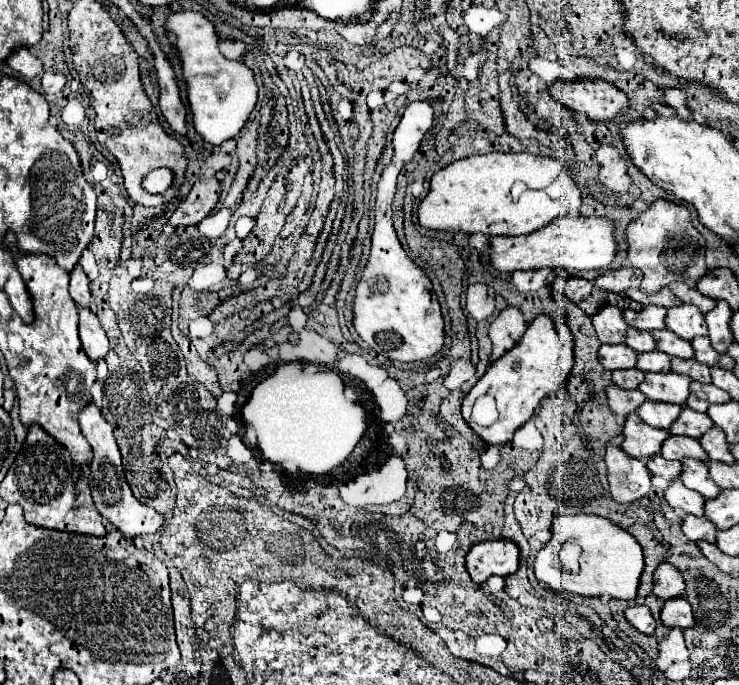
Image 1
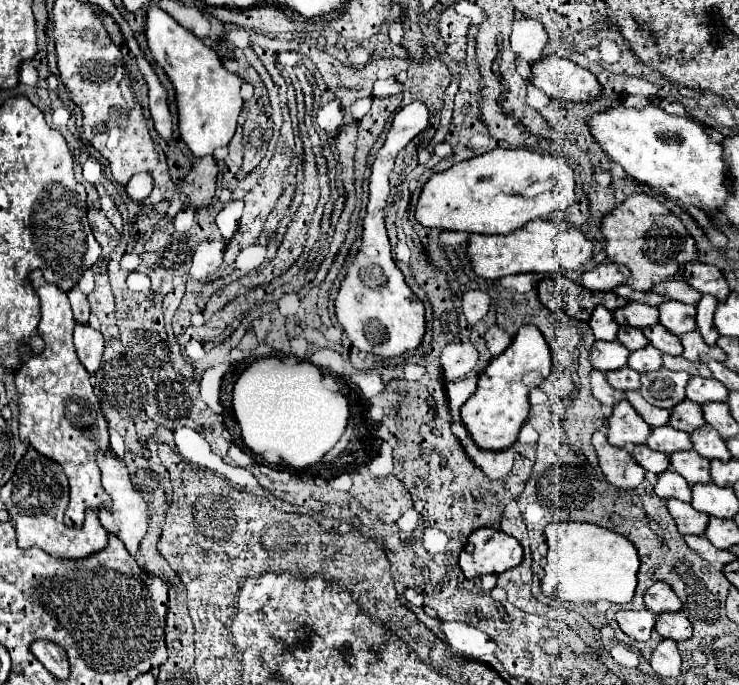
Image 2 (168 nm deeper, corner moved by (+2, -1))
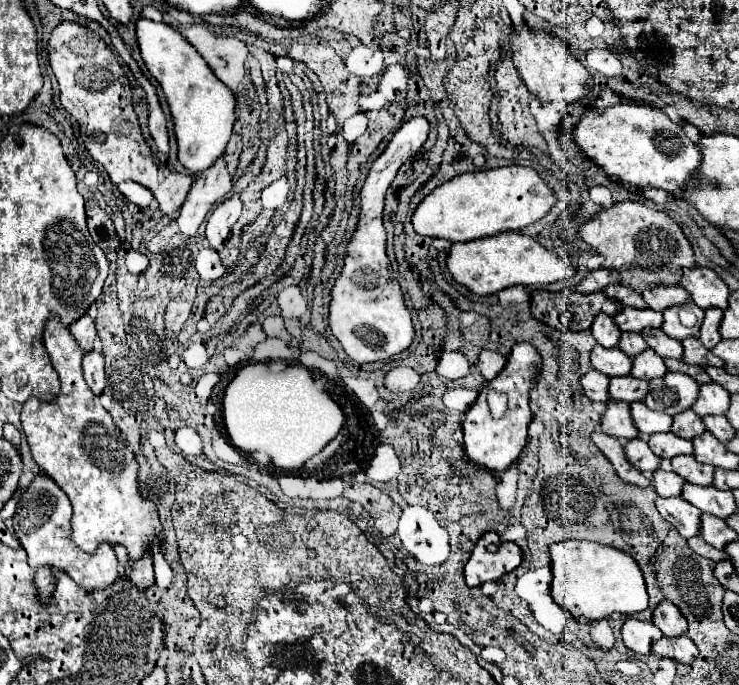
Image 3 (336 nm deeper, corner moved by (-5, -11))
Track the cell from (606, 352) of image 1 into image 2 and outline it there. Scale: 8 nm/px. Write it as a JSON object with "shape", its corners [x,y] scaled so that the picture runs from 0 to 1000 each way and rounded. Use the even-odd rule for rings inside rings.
{"shape":[[[805,498],[797,527],[811,542],[829,542],[848,533],[851,512],[838,498]]]}

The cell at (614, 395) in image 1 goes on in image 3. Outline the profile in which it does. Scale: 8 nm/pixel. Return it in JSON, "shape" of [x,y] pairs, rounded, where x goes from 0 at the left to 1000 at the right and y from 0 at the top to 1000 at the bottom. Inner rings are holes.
{"shape":[[[801,539],[793,547],[788,547],[785,562],[790,568],[790,577],[798,580],[801,585],[820,588],[825,582],[825,577],[823,577],[823,550],[817,545],[812,545],[812,542]]]}

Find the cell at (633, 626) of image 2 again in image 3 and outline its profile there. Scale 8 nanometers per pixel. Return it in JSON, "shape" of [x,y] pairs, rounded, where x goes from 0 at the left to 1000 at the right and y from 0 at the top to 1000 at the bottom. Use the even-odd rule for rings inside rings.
{"shape":[[[847,904],[842,915],[842,933],[844,942],[866,956],[880,953],[880,942],[896,930],[893,918],[885,915],[885,909],[863,907],[863,904]]]}

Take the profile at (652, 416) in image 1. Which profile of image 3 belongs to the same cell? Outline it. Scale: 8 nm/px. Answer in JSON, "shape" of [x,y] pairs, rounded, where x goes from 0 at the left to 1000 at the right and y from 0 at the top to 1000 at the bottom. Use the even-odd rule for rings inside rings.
{"shape":[[[869,585],[855,588],[853,594],[855,594],[853,597],[855,615],[858,615],[861,626],[866,629],[866,635],[877,638],[882,632],[901,632],[901,629],[907,629],[907,620],[909,620],[909,609],[907,606],[880,600],[874,594],[874,588],[869,588]]]}

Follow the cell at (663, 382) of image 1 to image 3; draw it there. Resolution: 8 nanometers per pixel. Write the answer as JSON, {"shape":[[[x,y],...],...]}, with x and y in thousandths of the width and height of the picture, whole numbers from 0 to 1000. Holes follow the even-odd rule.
{"shape":[[[901,545],[877,556],[874,591],[882,600],[896,600],[901,606],[915,606],[939,591],[945,582],[945,559],[926,545]]]}

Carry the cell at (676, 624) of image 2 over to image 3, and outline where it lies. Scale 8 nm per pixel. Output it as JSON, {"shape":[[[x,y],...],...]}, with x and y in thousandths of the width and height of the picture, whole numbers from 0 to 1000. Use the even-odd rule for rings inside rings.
{"shape":[[[931,927],[920,930],[896,930],[882,942],[882,950],[893,959],[917,965],[917,968],[936,968],[942,962],[942,942]]]}

